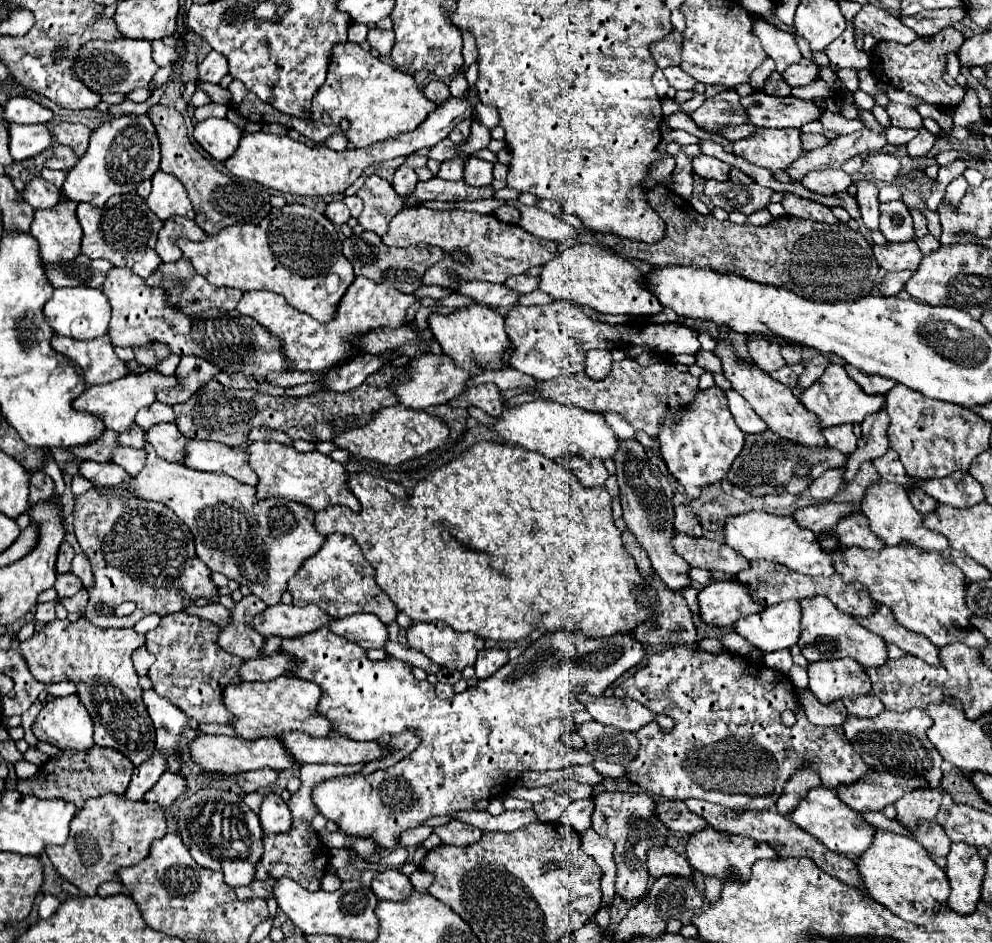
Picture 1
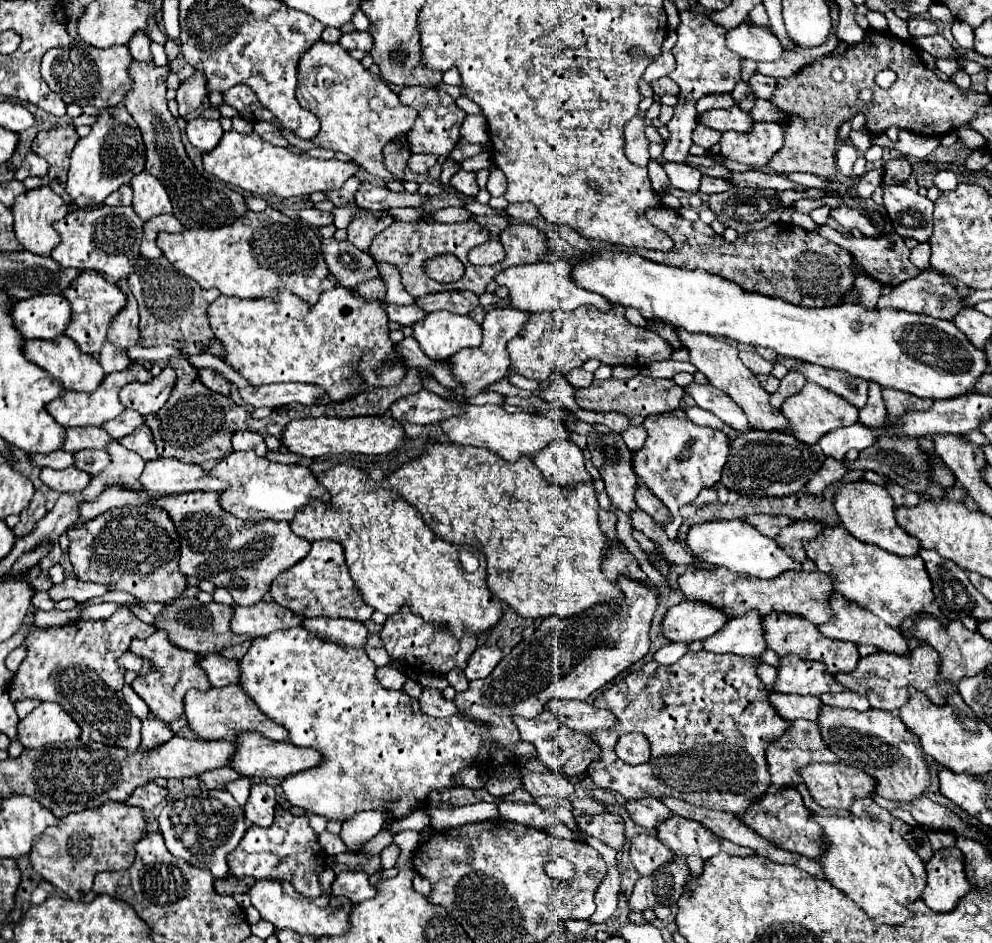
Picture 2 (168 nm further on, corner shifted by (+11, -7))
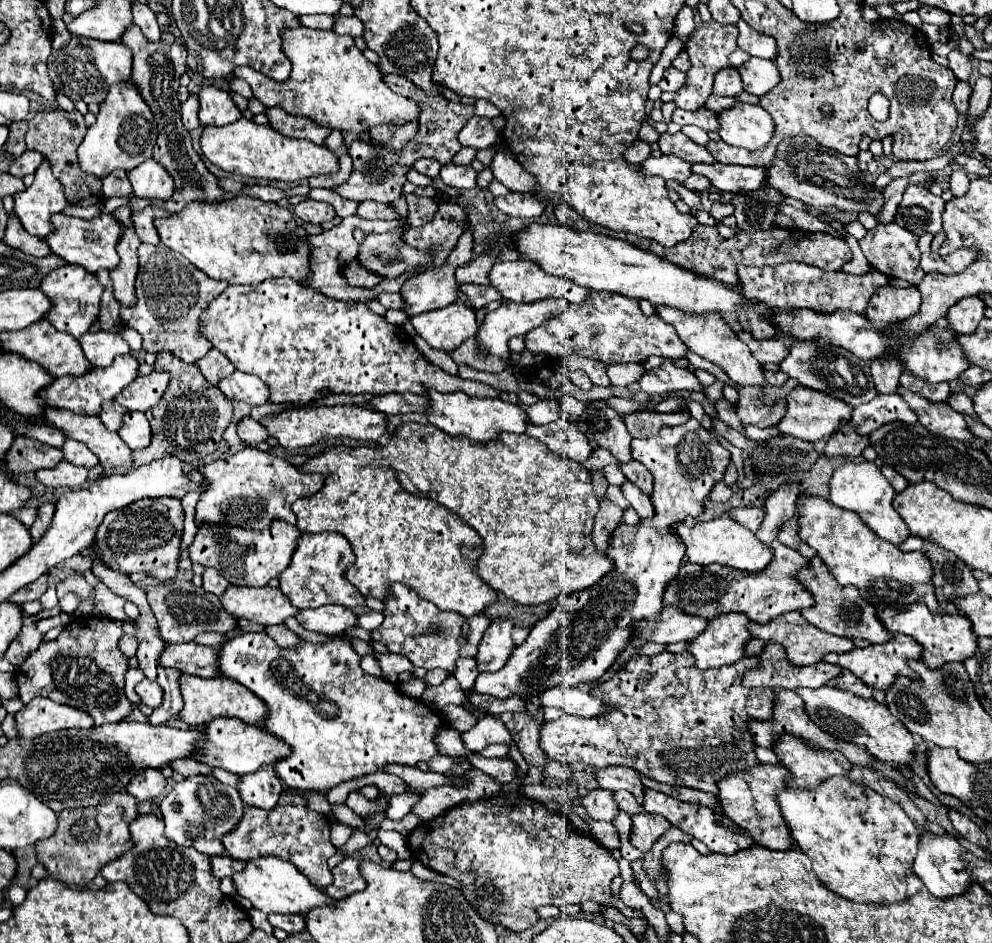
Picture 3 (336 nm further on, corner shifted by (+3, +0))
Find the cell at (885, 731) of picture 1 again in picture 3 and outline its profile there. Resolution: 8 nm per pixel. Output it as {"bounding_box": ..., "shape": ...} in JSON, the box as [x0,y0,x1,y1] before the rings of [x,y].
{"bounding_box":[796,686,916,768],"shape":[[[822,686],[816,690],[800,688],[800,690],[796,690],[796,694],[804,700],[812,722],[816,722],[822,730],[830,732],[834,738],[840,738],[840,740],[852,742],[852,744],[860,744],[876,758],[894,762],[900,768],[912,768],[912,764],[916,760],[914,738],[908,732],[908,728],[896,716],[890,714],[886,704],[880,704],[874,698],[866,700],[852,692],[836,690],[832,686]]]}

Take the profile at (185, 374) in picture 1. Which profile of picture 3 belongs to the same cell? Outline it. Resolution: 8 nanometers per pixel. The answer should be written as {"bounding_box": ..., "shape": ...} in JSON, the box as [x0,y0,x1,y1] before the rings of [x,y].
{"bounding_box":[116,372,168,412],"shape":[[[152,372],[150,376],[140,376],[132,384],[128,384],[116,402],[120,402],[128,410],[146,412],[148,408],[160,402],[164,390],[168,388],[168,372]]]}

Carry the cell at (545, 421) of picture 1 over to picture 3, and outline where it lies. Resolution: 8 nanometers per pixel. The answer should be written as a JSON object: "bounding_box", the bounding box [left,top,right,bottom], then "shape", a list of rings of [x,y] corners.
{"bounding_box":[428,390,530,442],"shape":[[[428,390],[428,396],[430,396],[430,408],[428,408],[430,424],[438,426],[450,436],[466,436],[474,442],[492,442],[492,440],[498,440],[502,432],[524,434],[526,426],[530,424],[528,414],[518,404],[510,404],[504,400],[474,398],[464,392],[440,394],[436,390]]]}

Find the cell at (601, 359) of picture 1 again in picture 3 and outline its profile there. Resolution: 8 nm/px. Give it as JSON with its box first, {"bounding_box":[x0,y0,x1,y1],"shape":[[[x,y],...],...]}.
{"bounding_box":[570,370,592,390],"shape":[[[574,370],[574,372],[570,374],[570,380],[572,380],[574,386],[578,386],[578,388],[582,388],[582,390],[590,390],[590,388],[592,388],[592,380],[588,378],[588,374],[586,374],[584,370]]]}

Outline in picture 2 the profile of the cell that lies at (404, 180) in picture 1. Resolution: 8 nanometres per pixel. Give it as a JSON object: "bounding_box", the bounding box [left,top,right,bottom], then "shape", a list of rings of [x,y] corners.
{"bounding_box":[384,143,408,179],"shape":[[[388,143],[386,149],[384,149],[384,163],[386,163],[386,169],[396,175],[398,179],[404,179],[404,167],[408,163],[408,149],[402,145],[402,143]]]}

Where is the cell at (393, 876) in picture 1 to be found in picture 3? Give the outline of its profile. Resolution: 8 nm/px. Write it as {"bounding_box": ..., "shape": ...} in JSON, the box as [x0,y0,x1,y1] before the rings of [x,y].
{"bounding_box":[324,858,366,900],"shape":[[[344,858],[334,870],[332,870],[332,876],[334,876],[334,882],[324,890],[330,898],[334,900],[342,900],[342,898],[348,898],[356,892],[362,892],[366,890],[366,882],[360,874],[360,862],[354,860],[354,858]]]}

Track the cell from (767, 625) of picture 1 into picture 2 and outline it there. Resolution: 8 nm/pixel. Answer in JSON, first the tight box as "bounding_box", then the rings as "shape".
{"bounding_box":[702,611,766,657],"shape":[[[752,611],[740,617],[730,617],[718,633],[702,641],[702,649],[716,655],[732,653],[742,657],[760,657],[760,653],[766,649],[760,619],[762,617]]]}

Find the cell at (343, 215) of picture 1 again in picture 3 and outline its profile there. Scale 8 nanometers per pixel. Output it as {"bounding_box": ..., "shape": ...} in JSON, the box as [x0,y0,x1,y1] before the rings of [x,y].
{"bounding_box":[294,200,336,224],"shape":[[[304,200],[304,202],[296,204],[294,206],[294,214],[304,222],[314,222],[314,224],[330,222],[336,216],[332,204],[316,202],[316,200]]]}

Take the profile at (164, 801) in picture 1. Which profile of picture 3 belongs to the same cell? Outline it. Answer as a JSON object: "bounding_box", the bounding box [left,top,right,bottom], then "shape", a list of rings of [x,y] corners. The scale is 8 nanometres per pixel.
{"bounding_box":[126,770,168,800],"shape":[[[142,770],[140,774],[136,774],[136,778],[132,778],[132,782],[126,786],[126,792],[132,794],[138,800],[148,800],[148,798],[156,798],[164,792],[168,780],[162,776],[160,770]]]}

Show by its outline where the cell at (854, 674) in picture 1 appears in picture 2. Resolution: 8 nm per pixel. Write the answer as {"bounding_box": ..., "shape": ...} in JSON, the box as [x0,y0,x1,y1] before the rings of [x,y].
{"bounding_box":[776,655,844,697],"shape":[[[796,655],[780,657],[780,665],[776,671],[776,693],[800,693],[818,697],[824,691],[844,691],[844,687],[836,681],[834,675],[824,673],[824,665],[816,665],[816,661],[804,661]]]}

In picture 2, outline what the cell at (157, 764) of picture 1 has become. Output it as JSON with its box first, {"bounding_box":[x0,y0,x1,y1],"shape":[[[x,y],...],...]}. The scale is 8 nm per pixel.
{"bounding_box":[142,719,174,749],"shape":[[[144,719],[142,721],[142,745],[146,749],[152,749],[152,745],[162,745],[164,741],[172,739],[174,733],[168,723],[160,719]]]}

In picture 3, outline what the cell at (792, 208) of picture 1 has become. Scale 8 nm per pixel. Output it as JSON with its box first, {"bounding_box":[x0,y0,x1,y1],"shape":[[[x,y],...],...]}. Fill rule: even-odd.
{"bounding_box":[859,224,924,284],"shape":[[[876,224],[864,238],[859,241],[864,256],[878,272],[890,278],[904,278],[910,284],[918,284],[924,278],[924,270],[920,268],[920,250],[916,246],[918,236],[900,228],[898,224]],[[880,264],[880,266],[878,266]]]}

